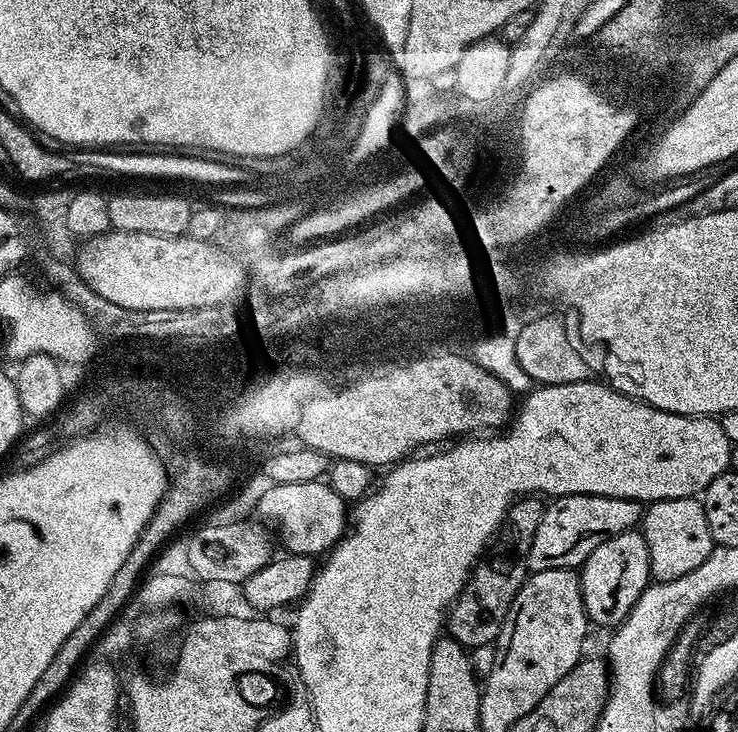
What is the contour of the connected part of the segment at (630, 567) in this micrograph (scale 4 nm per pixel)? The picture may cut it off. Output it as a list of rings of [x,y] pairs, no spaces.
[[[643,531],[623,532],[602,542],[602,546],[594,550],[594,554],[584,559],[578,575],[589,621],[593,625],[601,624],[607,630],[615,629],[630,614],[634,602],[638,602],[650,583],[650,554]]]

